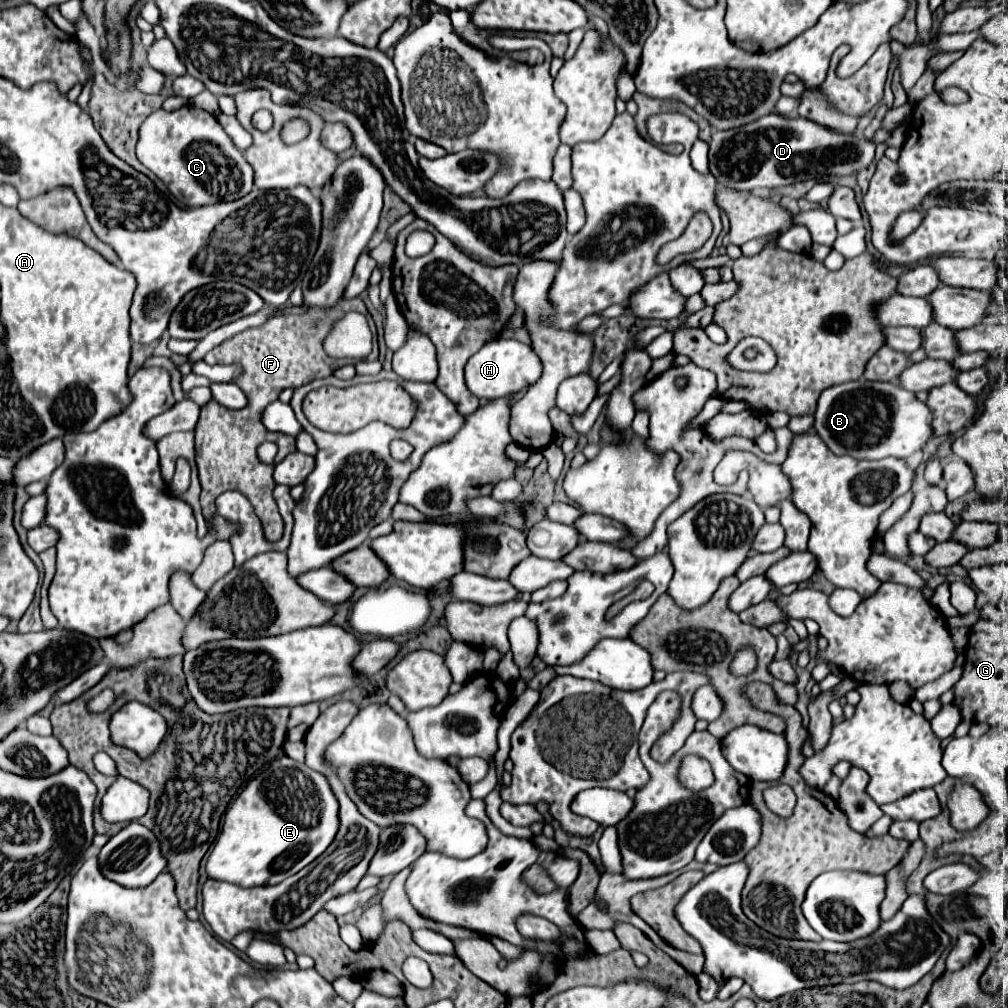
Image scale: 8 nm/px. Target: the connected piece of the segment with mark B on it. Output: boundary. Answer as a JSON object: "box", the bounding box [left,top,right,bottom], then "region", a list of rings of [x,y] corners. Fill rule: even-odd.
{"box":[813,377,933,459],"region":[[[865,377],[823,391],[813,427],[835,455],[849,455],[855,459],[905,459],[923,451],[933,437],[931,409],[927,403],[919,401],[913,391],[899,387],[899,383],[869,381]]]}

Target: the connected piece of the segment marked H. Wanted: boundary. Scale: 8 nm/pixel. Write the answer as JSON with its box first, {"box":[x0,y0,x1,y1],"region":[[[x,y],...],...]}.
{"box":[465,339,543,399],"region":[[[493,339],[491,343],[483,345],[469,361],[465,367],[465,381],[467,387],[473,395],[477,395],[479,399],[499,399],[499,397],[507,397],[507,395],[517,395],[523,393],[525,389],[529,389],[531,385],[535,385],[539,381],[543,373],[543,363],[537,357],[537,353],[515,339]]]}

